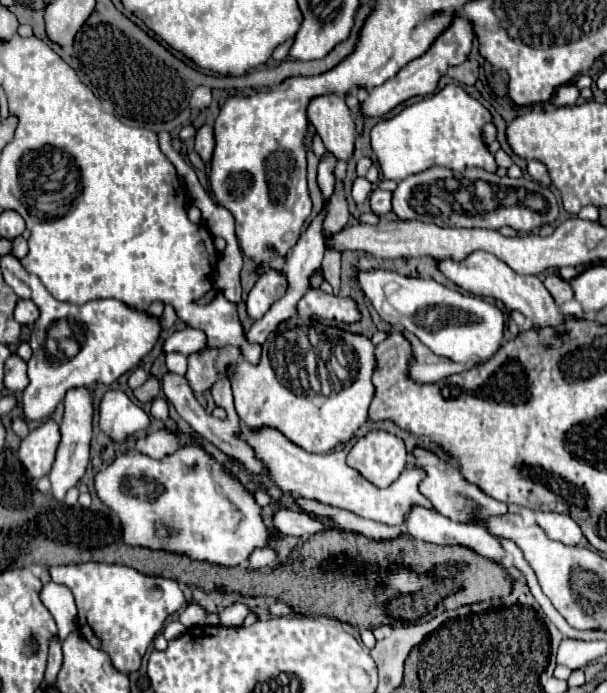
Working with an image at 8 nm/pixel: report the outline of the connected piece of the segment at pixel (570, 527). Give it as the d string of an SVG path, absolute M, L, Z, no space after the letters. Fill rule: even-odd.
M544 513L544 515L536 515L536 521L550 539L560 541L564 545L578 545L584 539L580 525L568 515Z

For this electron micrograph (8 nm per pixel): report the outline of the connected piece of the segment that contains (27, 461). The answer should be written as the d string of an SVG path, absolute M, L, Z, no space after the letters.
M50 419L38 429L30 431L30 435L20 443L18 457L32 481L38 481L40 477L48 475L54 463L58 441L60 441L58 425Z

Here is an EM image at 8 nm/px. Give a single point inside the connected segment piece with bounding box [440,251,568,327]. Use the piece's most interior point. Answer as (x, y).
(481, 273)

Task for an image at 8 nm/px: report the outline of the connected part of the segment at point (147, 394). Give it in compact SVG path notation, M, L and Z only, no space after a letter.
M150 377L142 387L134 389L134 397L136 397L140 403L146 403L146 401L152 401L152 399L158 395L158 391L160 391L158 379Z

